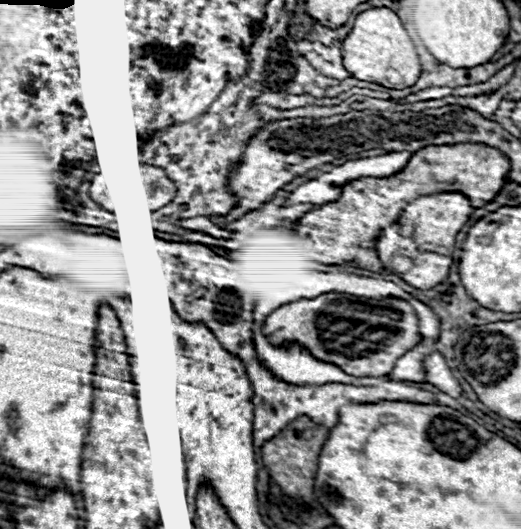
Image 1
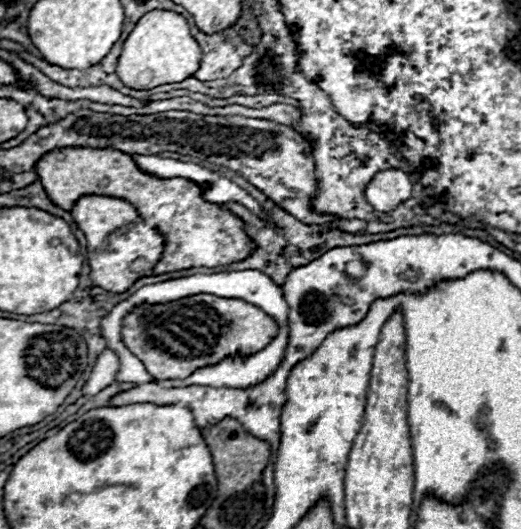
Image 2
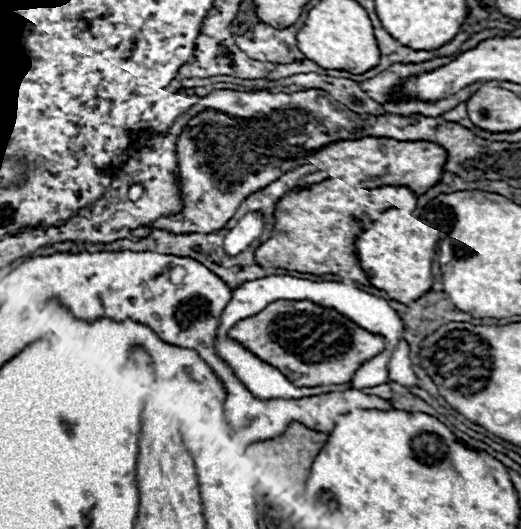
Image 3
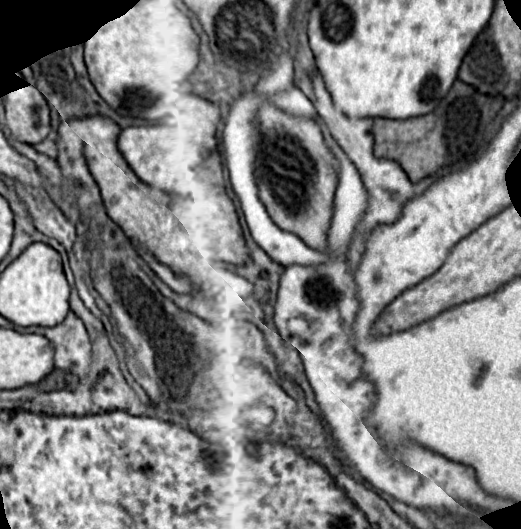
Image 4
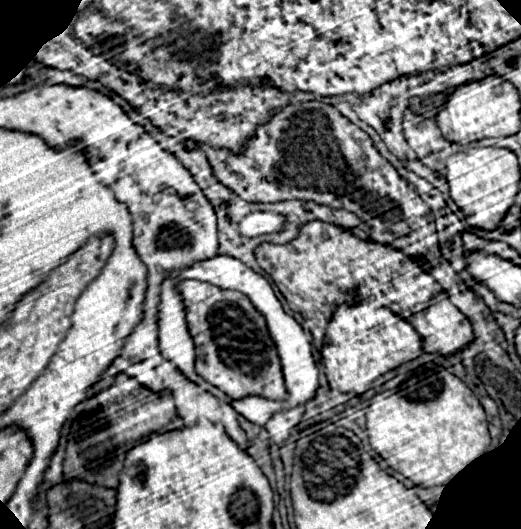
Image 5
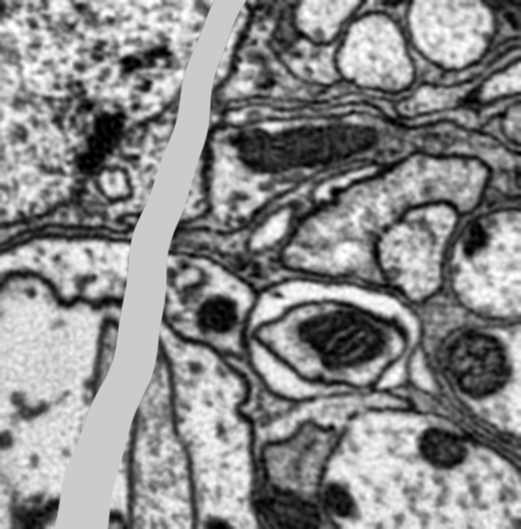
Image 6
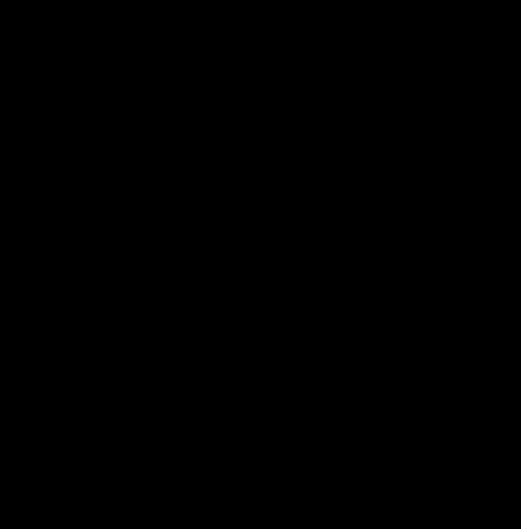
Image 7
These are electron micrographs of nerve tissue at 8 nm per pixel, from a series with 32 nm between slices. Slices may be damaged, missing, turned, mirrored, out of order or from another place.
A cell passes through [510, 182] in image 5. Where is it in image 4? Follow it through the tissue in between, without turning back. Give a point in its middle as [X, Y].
[29, 292]

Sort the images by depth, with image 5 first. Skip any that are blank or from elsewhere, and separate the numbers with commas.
5, 3, 4, 6, 2, 1

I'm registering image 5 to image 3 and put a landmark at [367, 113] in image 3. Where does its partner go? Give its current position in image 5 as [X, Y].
[449, 259]

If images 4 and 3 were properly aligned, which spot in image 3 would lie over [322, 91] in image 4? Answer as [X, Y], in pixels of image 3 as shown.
[375, 402]

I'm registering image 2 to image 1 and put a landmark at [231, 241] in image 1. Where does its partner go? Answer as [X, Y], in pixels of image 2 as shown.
[304, 242]

